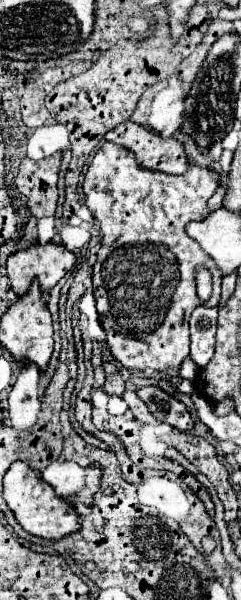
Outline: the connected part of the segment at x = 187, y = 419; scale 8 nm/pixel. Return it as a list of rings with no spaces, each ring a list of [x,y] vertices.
[[[143,386],[137,390],[137,396],[147,404],[151,414],[177,430],[189,432],[193,430],[193,418],[183,402],[161,390],[159,386]]]

